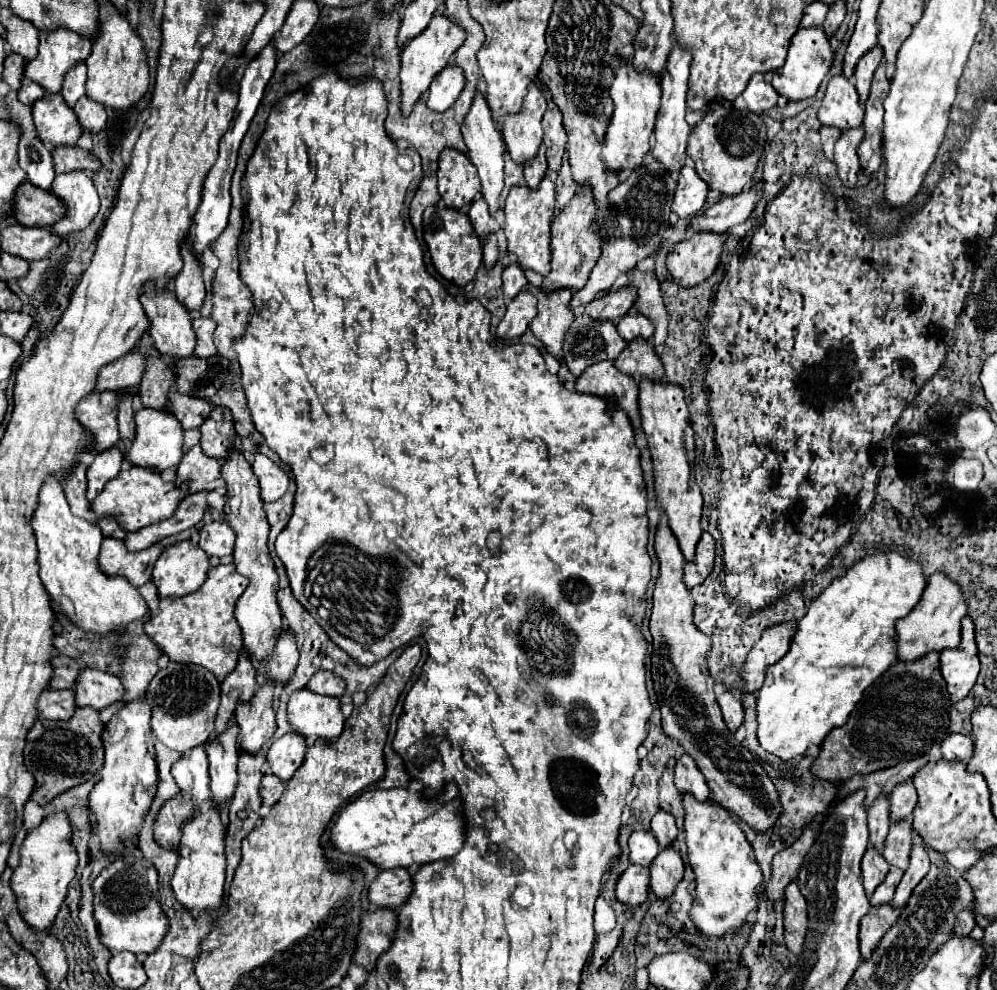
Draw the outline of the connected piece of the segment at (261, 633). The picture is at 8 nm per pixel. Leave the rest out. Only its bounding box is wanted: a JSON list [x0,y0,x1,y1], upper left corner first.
[221,447,283,657]

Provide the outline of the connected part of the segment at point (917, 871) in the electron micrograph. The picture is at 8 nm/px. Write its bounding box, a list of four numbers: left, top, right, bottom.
[891,839,929,909]

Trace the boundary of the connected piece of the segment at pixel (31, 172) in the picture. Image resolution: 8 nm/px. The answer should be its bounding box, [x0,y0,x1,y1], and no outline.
[19,137,55,189]

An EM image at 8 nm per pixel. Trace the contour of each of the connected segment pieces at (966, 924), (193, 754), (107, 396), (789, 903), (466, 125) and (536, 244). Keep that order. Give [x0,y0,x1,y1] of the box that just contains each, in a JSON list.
[[953,909,975,937],[171,745,211,805],[75,391,119,451],[783,881,807,955],[461,87,503,217],[505,177,555,275]]

